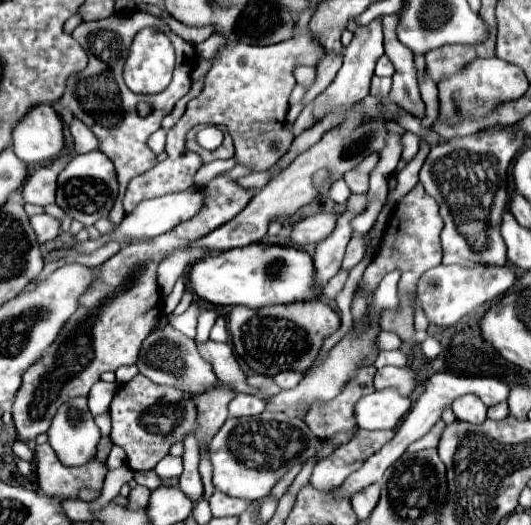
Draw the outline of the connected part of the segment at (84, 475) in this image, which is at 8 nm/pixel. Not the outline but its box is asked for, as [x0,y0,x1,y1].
[36,443,106,499]

